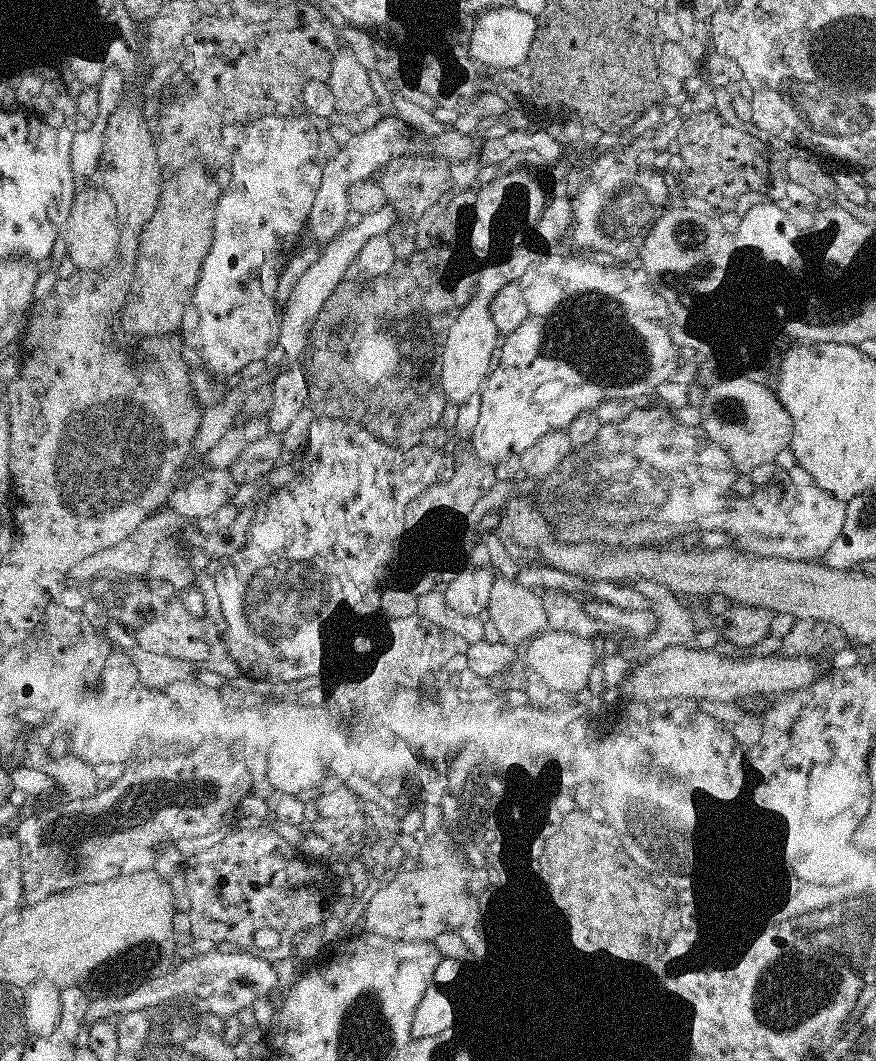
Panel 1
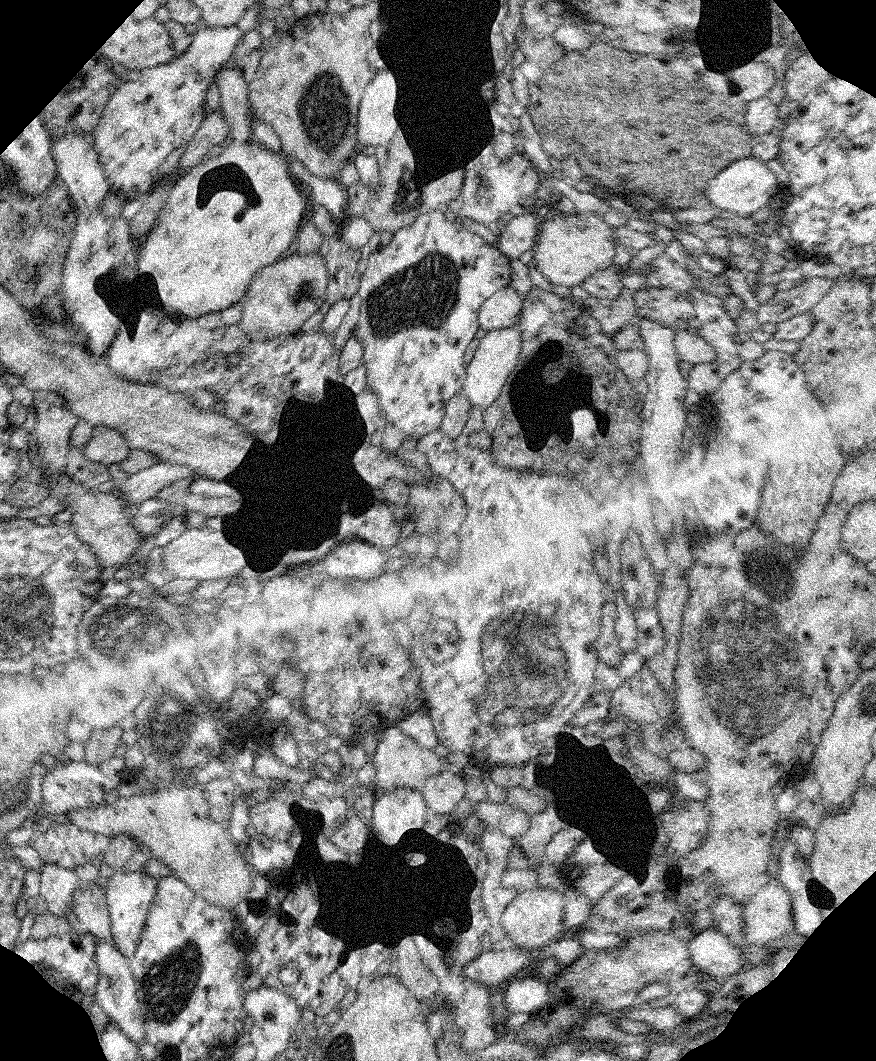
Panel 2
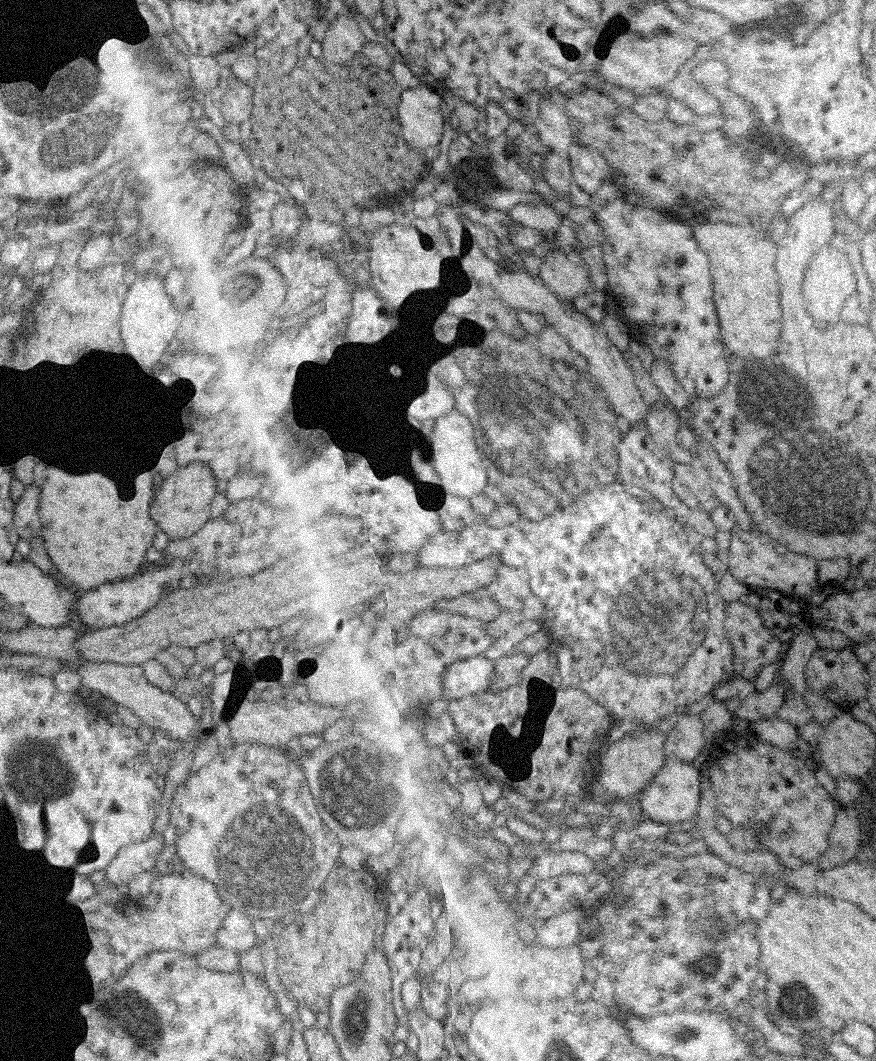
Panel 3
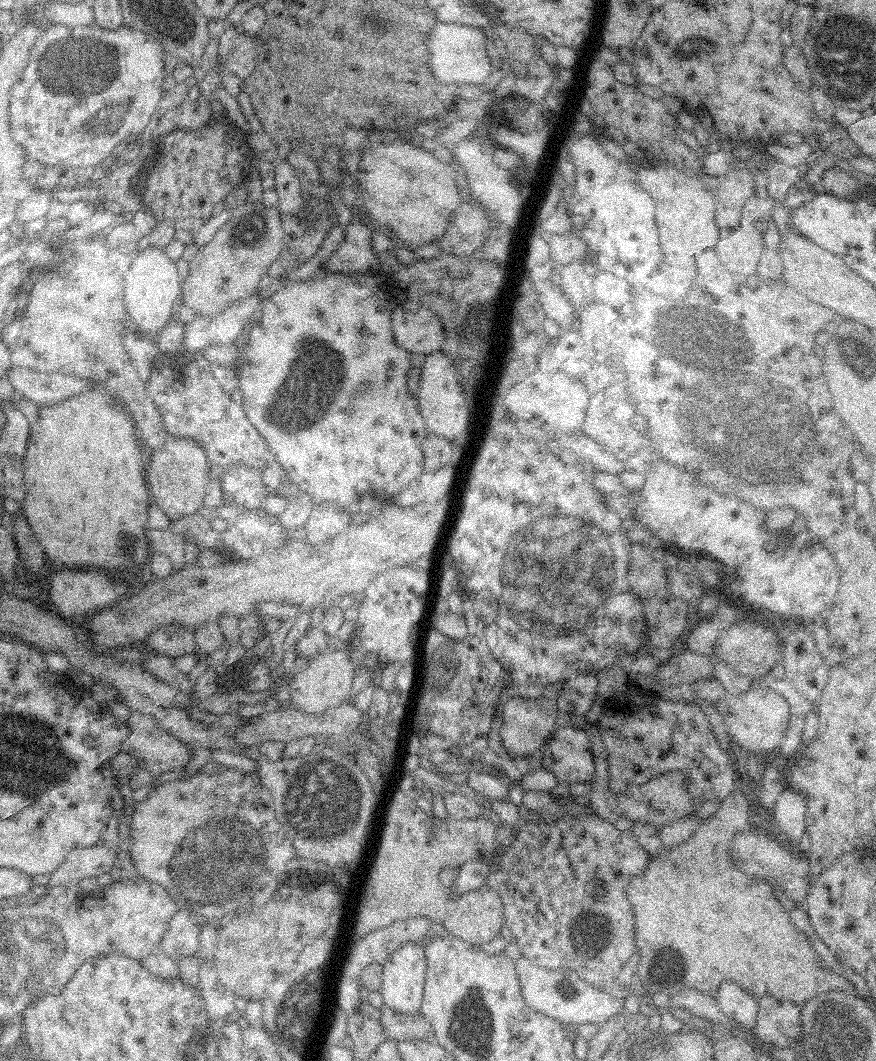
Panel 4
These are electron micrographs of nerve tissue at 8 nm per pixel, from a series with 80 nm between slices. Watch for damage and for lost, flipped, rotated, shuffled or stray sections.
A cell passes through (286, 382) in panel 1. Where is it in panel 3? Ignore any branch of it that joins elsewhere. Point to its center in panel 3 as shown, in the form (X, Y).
(605, 362)

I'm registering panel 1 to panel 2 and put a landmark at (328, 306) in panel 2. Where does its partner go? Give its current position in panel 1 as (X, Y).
(692, 404)

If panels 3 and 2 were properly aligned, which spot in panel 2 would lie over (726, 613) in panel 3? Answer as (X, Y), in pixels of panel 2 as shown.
(570, 725)

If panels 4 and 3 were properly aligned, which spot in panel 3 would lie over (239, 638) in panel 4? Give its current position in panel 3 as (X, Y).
(233, 647)

